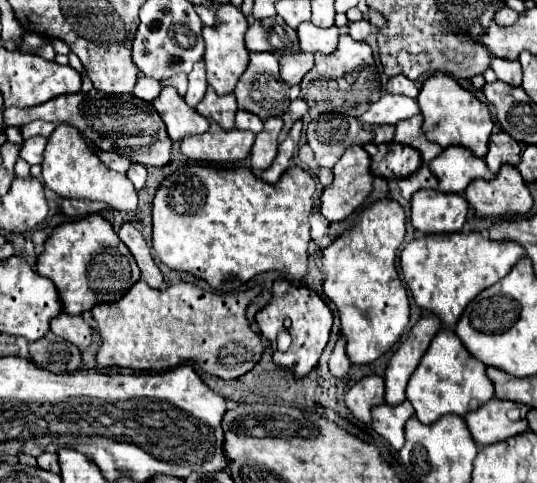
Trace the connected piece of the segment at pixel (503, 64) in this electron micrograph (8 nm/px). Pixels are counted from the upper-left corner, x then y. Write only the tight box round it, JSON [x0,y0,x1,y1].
[491,59,521,87]

